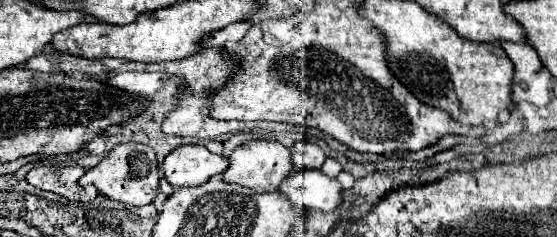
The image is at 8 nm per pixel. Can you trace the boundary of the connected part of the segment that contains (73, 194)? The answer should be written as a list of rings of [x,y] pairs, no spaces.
[[[44,165],[44,167],[34,167],[26,175],[28,183],[34,187],[40,187],[44,191],[52,191],[58,195],[64,195],[70,201],[92,201],[98,191],[92,185],[82,187],[78,179],[84,175],[84,169],[80,165],[72,167],[56,167],[56,165]]]

